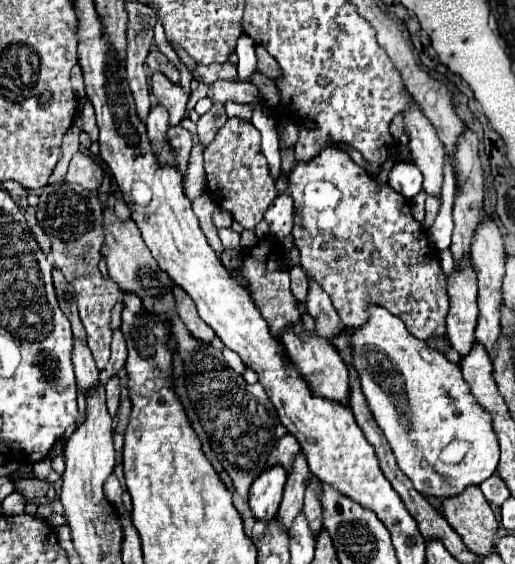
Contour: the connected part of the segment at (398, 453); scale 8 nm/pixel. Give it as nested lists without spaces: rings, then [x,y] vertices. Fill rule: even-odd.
[[[369,306],[369,320],[361,328],[353,330],[353,364],[361,376],[363,394],[369,402],[373,418],[381,426],[387,442],[393,448],[399,468],[409,476],[415,488],[425,496],[449,498],[461,494],[467,486],[479,486],[491,474],[495,474],[499,464],[499,442],[493,430],[493,422],[483,406],[471,396],[469,384],[463,380],[459,364],[449,362],[441,352],[437,352],[437,360],[423,360],[423,350],[429,348],[427,342],[409,334],[401,318],[393,316],[381,306]],[[451,440],[469,442],[469,450],[459,464],[445,464],[439,460],[439,452]]]

